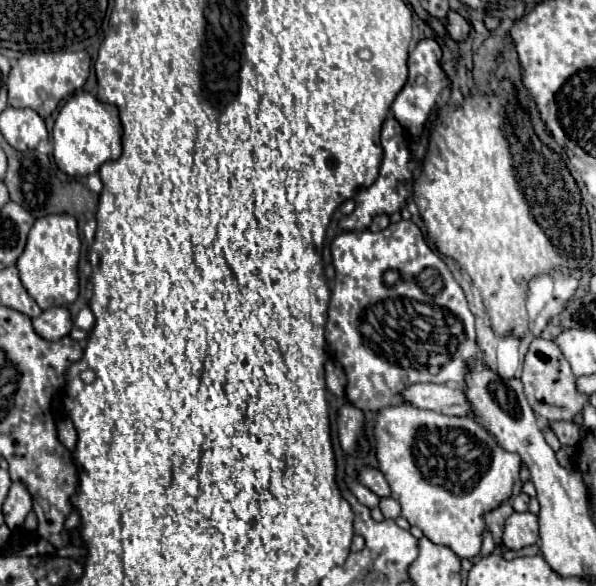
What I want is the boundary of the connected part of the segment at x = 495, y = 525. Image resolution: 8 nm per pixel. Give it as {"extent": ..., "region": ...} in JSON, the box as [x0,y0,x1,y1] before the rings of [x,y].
{"extent":[485,502,513,546],"region":[[[503,502],[503,506],[497,506],[495,510],[491,510],[491,512],[487,512],[487,514],[485,514],[485,524],[487,524],[487,528],[491,530],[493,540],[495,540],[495,544],[497,544],[497,546],[501,544],[503,524],[505,524],[505,520],[507,520],[511,514],[513,514],[511,502]]]}

